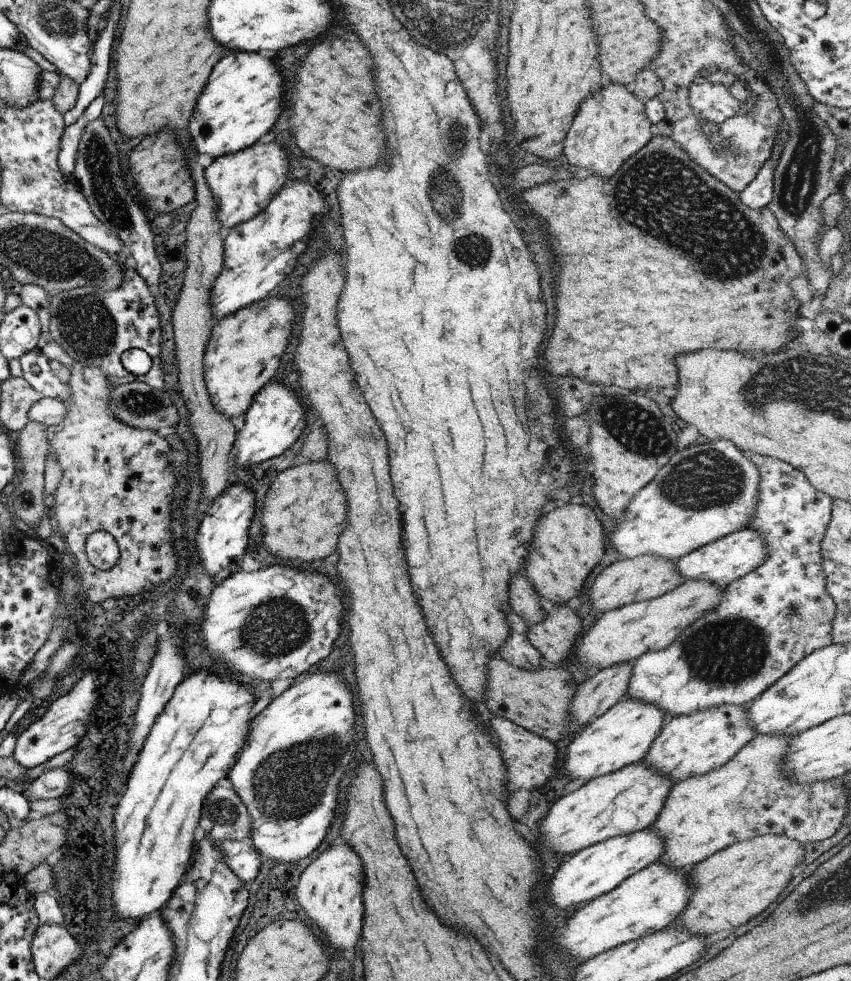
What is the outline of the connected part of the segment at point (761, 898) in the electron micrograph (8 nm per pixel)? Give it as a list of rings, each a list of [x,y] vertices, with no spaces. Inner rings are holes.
[[[765,834],[755,836],[750,840],[738,841],[719,850],[716,854],[696,863],[688,869],[687,879],[693,888],[693,895],[680,917],[668,927],[688,929],[693,933],[706,936],[718,934],[722,930],[736,930],[738,926],[746,924],[751,918],[762,914],[772,902],[782,894],[782,891],[792,880],[792,870],[804,860],[805,846],[800,841],[786,835]]]

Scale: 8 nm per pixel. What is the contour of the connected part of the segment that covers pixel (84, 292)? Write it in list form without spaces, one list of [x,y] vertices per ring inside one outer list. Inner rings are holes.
[[[126,255],[115,256],[121,264],[124,275],[120,288],[111,291],[78,287],[62,291],[50,298],[50,332],[52,338],[82,365],[101,368],[104,375],[117,386],[122,383],[142,380],[152,388],[164,390],[160,343],[162,331],[156,308],[154,291],[135,271],[132,260]],[[140,349],[148,353],[153,364],[150,370],[137,378],[130,374],[121,363],[125,350]]]

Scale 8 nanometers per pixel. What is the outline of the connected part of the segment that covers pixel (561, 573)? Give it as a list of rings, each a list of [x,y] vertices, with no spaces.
[[[579,500],[573,503],[569,502],[565,507],[552,508],[552,512],[548,512],[546,516],[541,516],[537,522],[534,533],[534,544],[530,548],[530,558],[528,558],[526,574],[536,584],[534,588],[538,590],[540,596],[548,598],[555,606],[566,605],[566,602],[570,598],[580,597],[586,578],[592,574],[592,570],[604,558],[607,547],[608,536],[604,535],[604,528],[596,517],[594,510],[590,510],[588,506],[584,506]]]

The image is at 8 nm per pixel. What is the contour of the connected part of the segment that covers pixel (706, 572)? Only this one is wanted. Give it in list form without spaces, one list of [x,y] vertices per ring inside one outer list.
[[[748,528],[709,542],[677,559],[675,563],[677,571],[681,572],[685,580],[710,581],[724,589],[730,582],[746,576],[764,564],[768,553],[765,538],[756,529]]]

